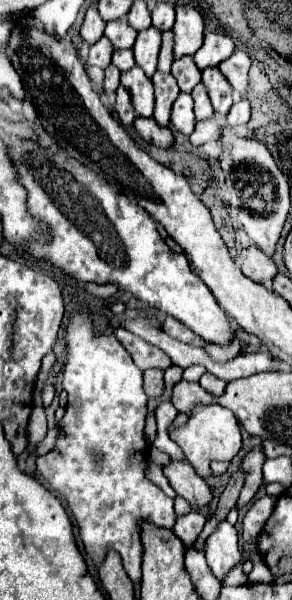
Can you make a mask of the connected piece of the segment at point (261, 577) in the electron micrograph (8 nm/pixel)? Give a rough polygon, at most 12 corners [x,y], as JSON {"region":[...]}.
{"region":[[252,553],[254,563],[248,581],[270,583],[274,581],[270,569],[258,553]]}

